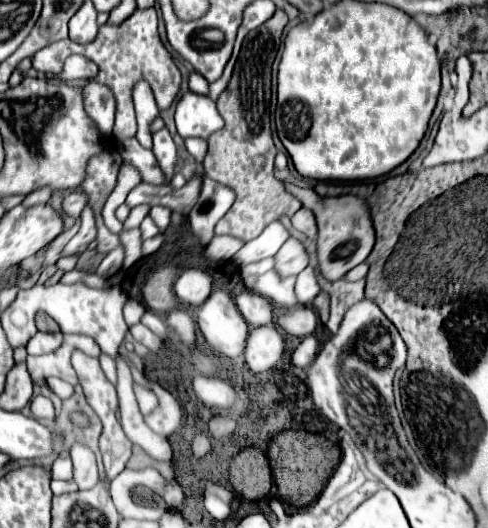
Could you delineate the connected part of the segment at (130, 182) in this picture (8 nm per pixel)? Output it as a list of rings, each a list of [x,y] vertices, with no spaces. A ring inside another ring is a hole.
[[[123,162],[121,168],[119,168],[117,186],[115,186],[113,194],[109,196],[105,208],[103,208],[103,220],[105,220],[105,224],[107,224],[107,228],[109,228],[111,232],[115,232],[115,234],[121,232],[123,224],[115,218],[115,210],[125,202],[127,194],[129,194],[135,186],[139,186],[141,182],[143,182],[143,178],[141,178],[141,174],[137,172],[137,168],[133,168],[131,164],[125,164],[125,162]]]

